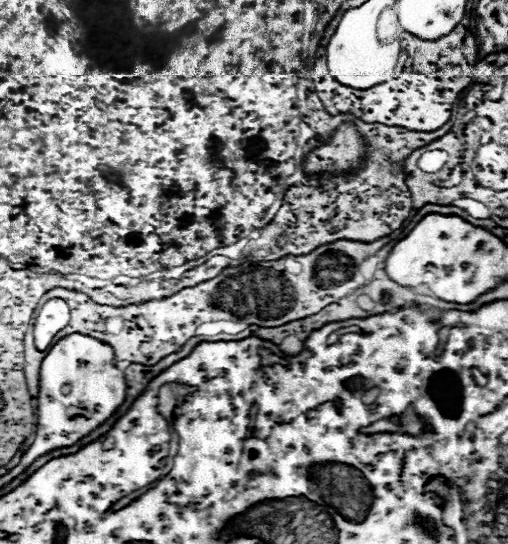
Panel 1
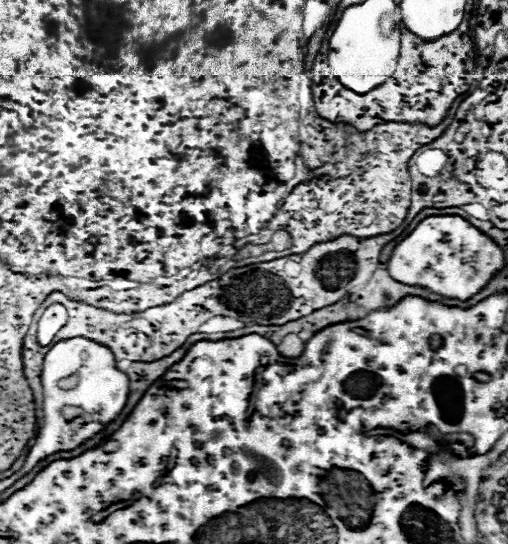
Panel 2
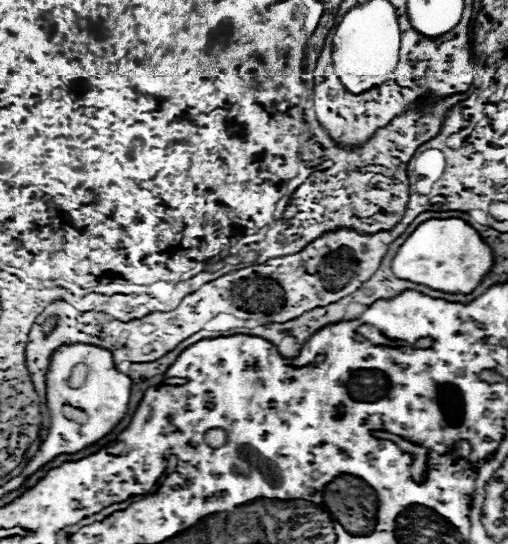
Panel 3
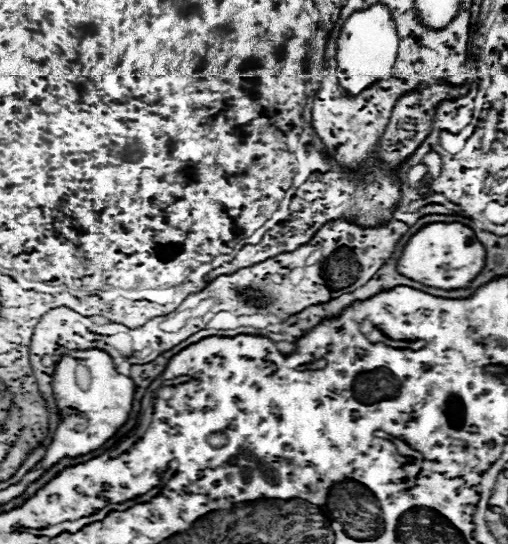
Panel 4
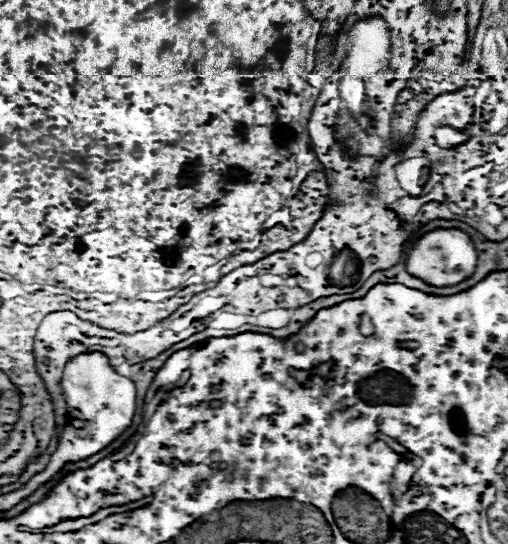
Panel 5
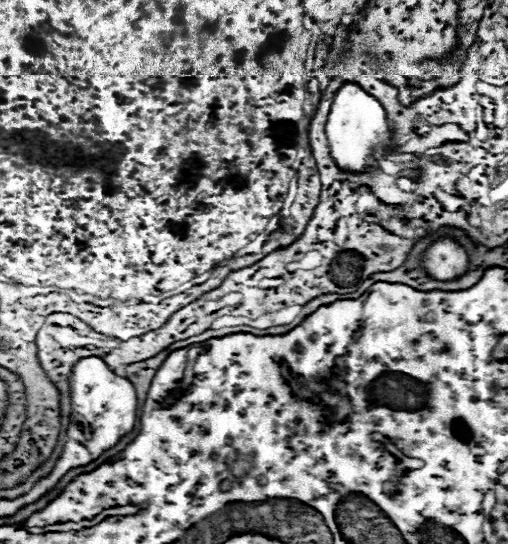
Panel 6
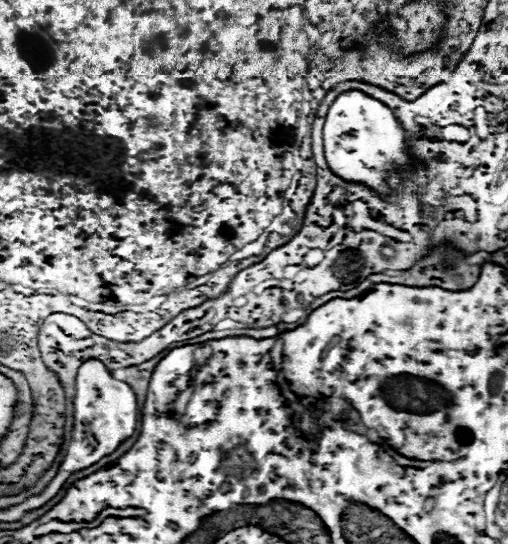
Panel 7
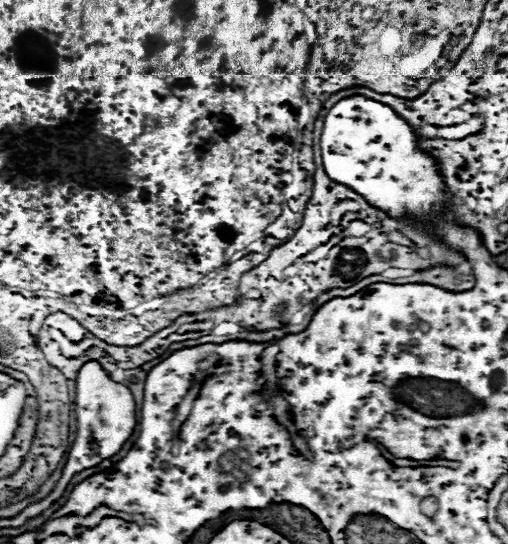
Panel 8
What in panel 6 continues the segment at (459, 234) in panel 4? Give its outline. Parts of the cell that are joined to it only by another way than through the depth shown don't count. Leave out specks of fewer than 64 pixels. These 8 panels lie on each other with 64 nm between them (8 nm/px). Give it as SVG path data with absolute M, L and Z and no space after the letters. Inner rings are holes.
M440 238L428 248L424 264L434 278L452 280L466 272L468 252L452 238Z

